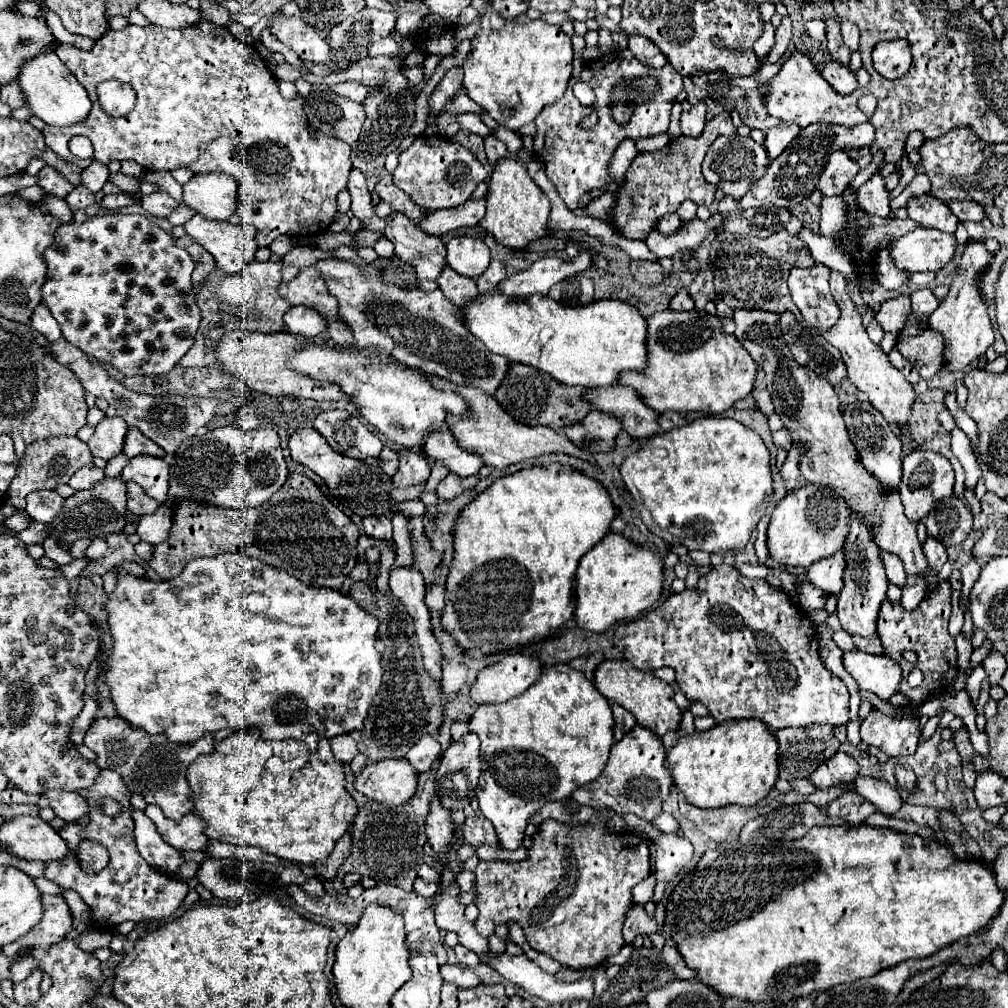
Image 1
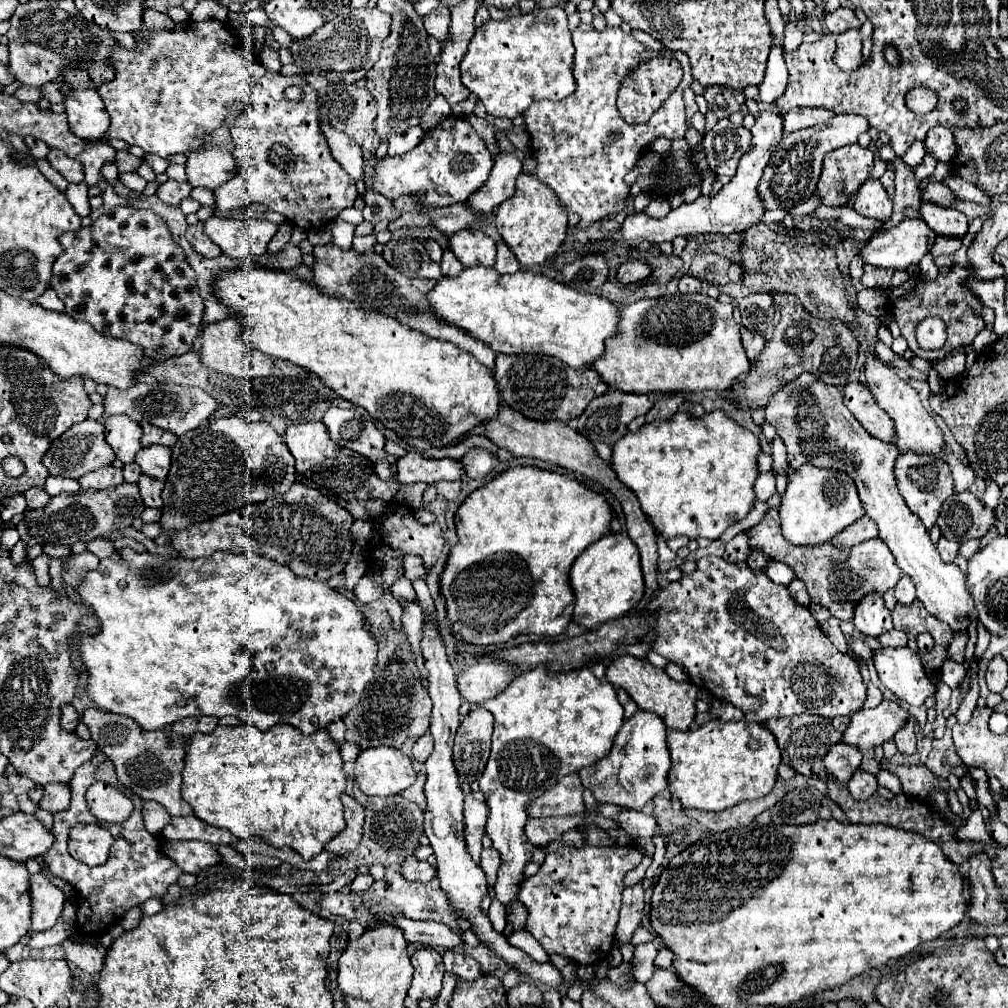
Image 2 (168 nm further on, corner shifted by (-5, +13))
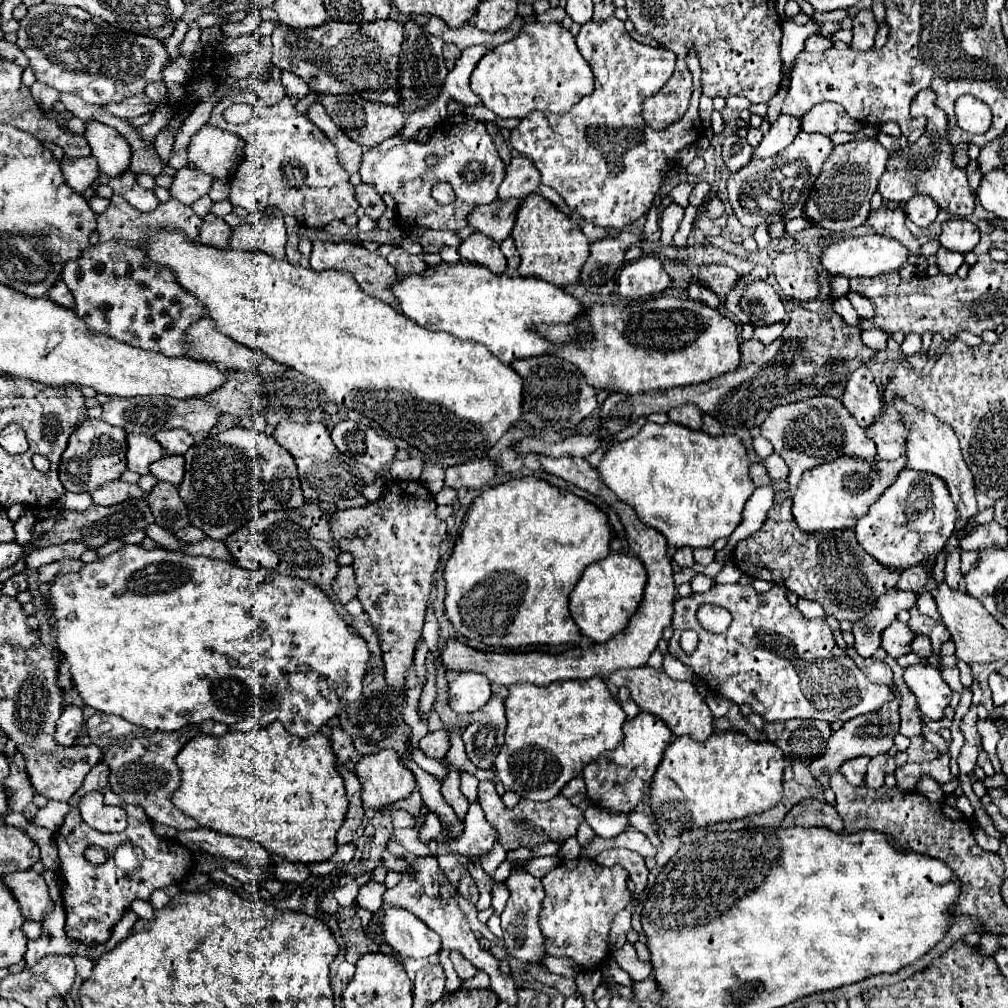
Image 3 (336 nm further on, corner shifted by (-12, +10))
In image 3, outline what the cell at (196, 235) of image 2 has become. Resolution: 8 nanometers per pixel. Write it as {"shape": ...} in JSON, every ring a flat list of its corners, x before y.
{"shape":[[207,214,203,218,199,242,213,244,217,248,229,248,229,240,231,240,231,226,223,218,219,218,215,214]]}

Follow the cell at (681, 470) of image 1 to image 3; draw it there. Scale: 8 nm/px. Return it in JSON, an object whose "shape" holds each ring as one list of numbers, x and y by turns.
{"shape":[[647,422,635,436,611,446,599,462,597,472,603,484,613,490,621,502,629,504,645,526,661,532,667,546,675,548,705,548,713,546,719,538,729,538,741,524,745,502,755,490,755,484,749,478,747,450,737,436,711,438,705,432,689,430,675,422,665,426]]}

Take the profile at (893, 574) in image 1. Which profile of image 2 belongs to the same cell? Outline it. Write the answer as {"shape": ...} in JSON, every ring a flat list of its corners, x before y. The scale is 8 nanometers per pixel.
{"shape":[[770,509,764,515,764,519,748,533,750,533,750,547,758,547,770,559,790,565,796,577,806,583,812,603,824,605,834,617,842,621,852,619,854,603,858,603,862,595,870,591,878,591,880,595,884,595,902,577,902,569,896,565,894,555,890,553,886,543,882,543,882,539,870,539,866,543,860,543,858,547,852,547,850,551,836,549,830,543,824,543,822,547,794,547,792,543,786,543,786,539,782,539,780,533,778,509]]}

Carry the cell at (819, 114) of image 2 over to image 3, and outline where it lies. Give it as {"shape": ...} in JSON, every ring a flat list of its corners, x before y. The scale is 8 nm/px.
{"shape":[[817,104,803,116,803,132,817,134,833,134,833,132,861,132,863,124,845,114,845,110,837,104]]}

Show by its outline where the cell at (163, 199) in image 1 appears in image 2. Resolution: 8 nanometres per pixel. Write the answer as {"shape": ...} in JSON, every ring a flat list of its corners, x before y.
{"shape":[[168,179,166,183,162,183,156,191,156,197,160,201,164,201,166,205,178,205,184,197,188,197,188,193,192,191,190,183,178,183,174,179]]}

